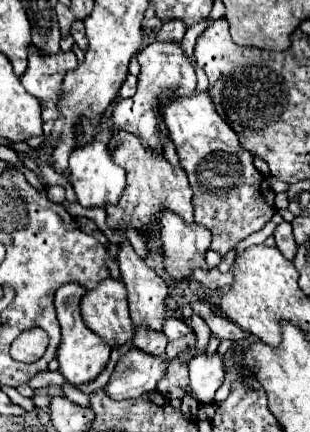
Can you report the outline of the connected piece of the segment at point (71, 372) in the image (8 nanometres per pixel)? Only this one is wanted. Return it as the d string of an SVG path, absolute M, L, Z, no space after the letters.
M65 284L55 292L55 310L57 310L57 320L61 324L61 344L57 350L57 362L59 362L59 372L71 386L81 386L95 380L105 370L111 354L109 344L105 344L101 336L89 330L81 318L79 302L85 292L87 290L79 284Z

